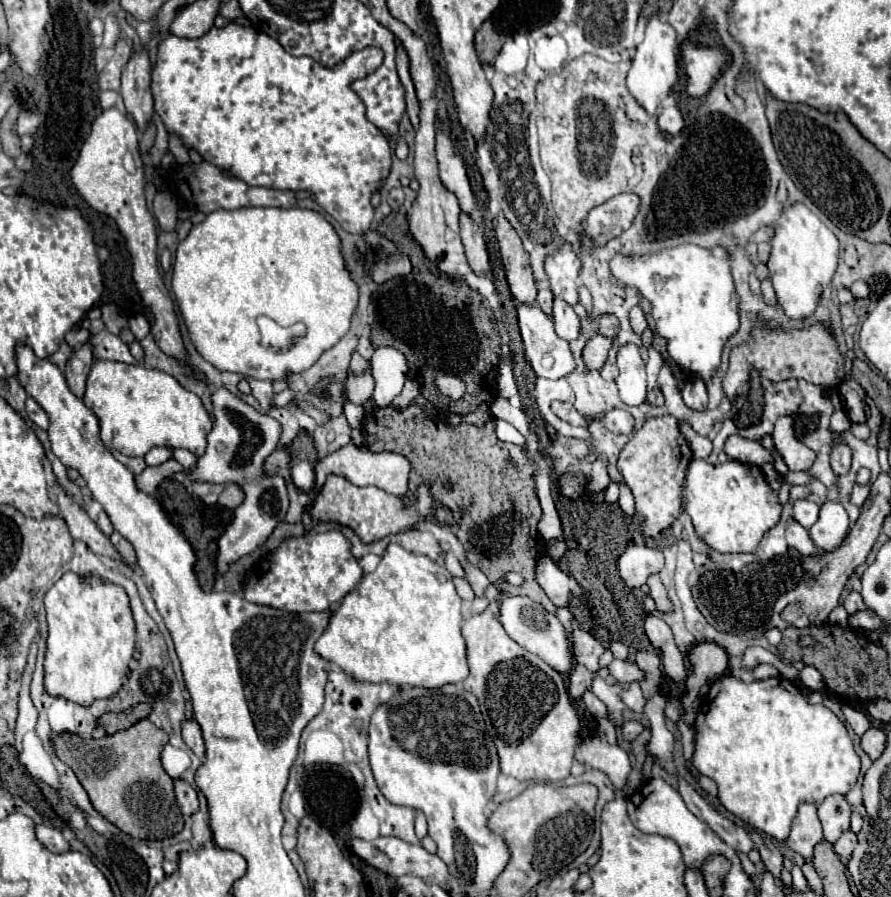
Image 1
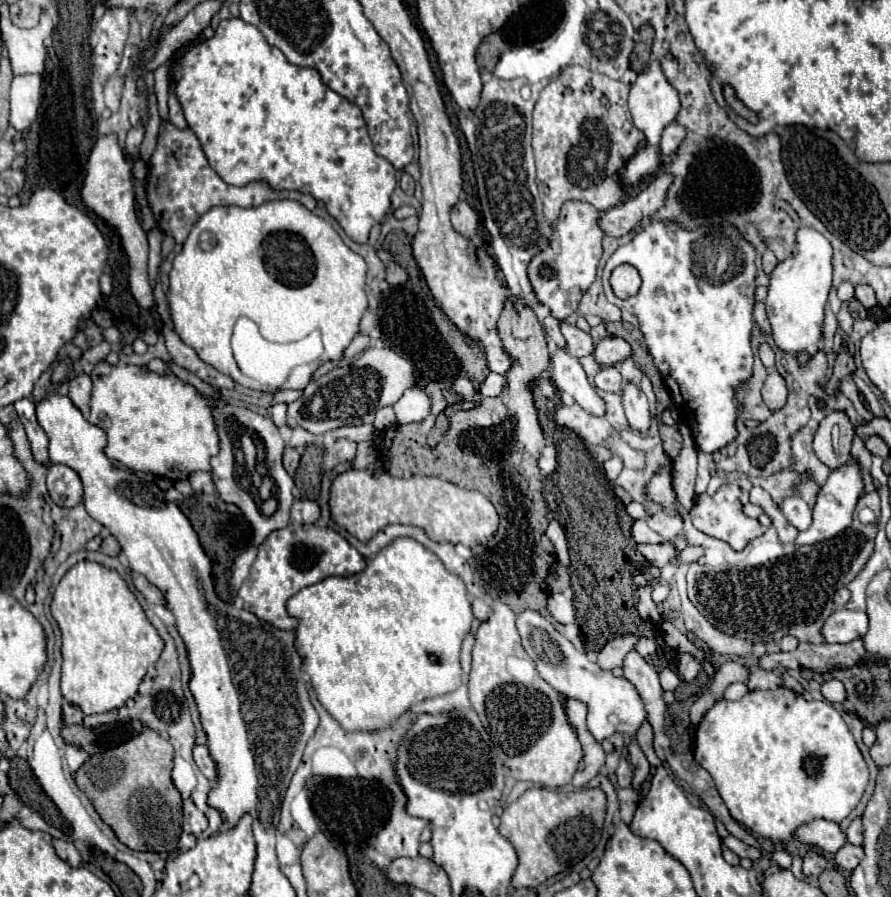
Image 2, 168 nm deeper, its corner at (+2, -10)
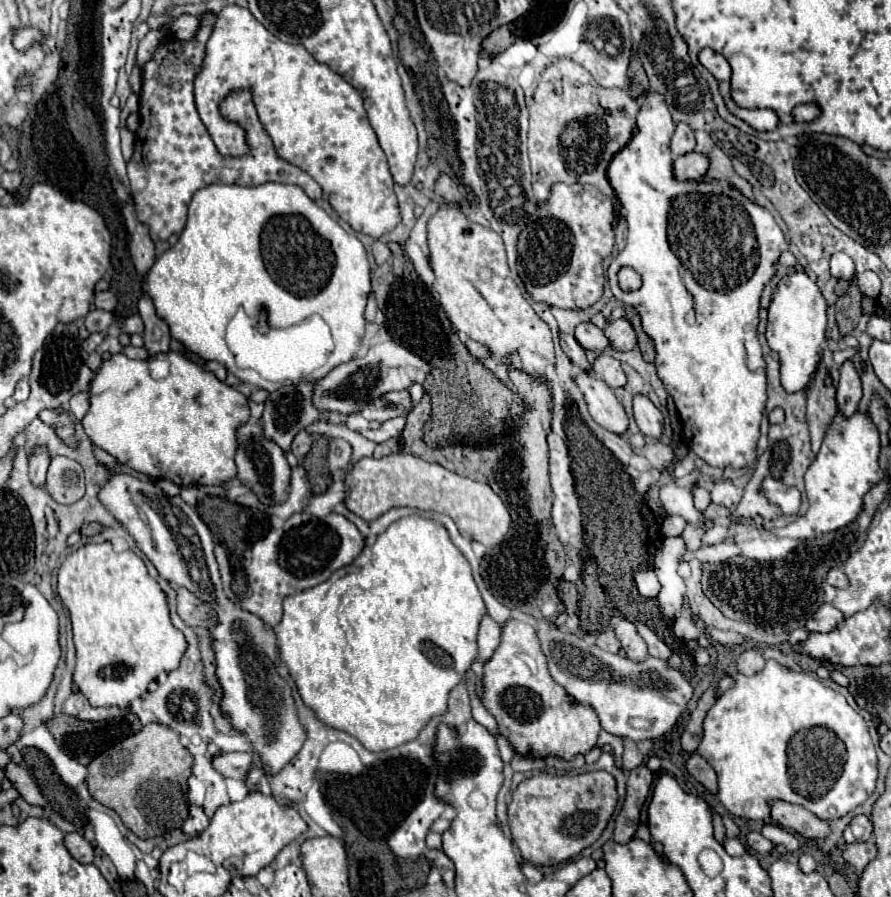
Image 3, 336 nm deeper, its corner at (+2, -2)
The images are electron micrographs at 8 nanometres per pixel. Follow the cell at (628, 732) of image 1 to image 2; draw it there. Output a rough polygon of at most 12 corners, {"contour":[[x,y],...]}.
{"contour":[[637,742],[627,746],[635,768],[631,786],[639,790],[649,776],[649,762]]}

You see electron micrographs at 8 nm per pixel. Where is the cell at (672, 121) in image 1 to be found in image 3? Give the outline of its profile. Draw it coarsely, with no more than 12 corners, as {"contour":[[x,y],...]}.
{"contour":[[679,122],[671,136],[673,154],[695,148],[693,130]]}

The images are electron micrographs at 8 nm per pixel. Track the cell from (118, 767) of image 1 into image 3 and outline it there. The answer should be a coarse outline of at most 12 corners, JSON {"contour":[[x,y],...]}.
{"contour":[[149,722],[93,758],[87,790],[139,838],[188,817],[191,756]]}

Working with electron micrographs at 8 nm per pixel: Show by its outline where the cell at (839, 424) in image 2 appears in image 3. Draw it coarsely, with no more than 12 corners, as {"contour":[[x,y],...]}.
{"contour":[[853,364],[841,366],[837,414],[851,418],[861,400]]}

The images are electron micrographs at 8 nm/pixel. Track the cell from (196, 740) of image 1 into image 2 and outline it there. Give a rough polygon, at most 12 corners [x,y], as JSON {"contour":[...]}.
{"contour":[[195,746],[193,758],[203,776],[217,784],[215,760],[207,746]]}

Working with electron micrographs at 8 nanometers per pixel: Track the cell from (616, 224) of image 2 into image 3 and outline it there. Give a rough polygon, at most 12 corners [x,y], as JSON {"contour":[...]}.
{"contour":[[689,152],[673,160],[677,180],[697,180],[705,174],[709,160]]}

